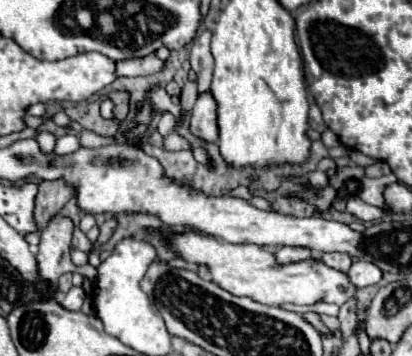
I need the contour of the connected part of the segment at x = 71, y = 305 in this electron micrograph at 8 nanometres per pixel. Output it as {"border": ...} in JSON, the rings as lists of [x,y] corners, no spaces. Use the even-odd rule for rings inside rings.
{"border":[[[73,286],[73,288],[65,294],[65,298],[63,298],[61,306],[63,306],[63,308],[67,308],[67,310],[73,310],[73,312],[79,312],[79,310],[81,310],[81,306],[83,306],[83,298],[85,298],[83,288]]]}

